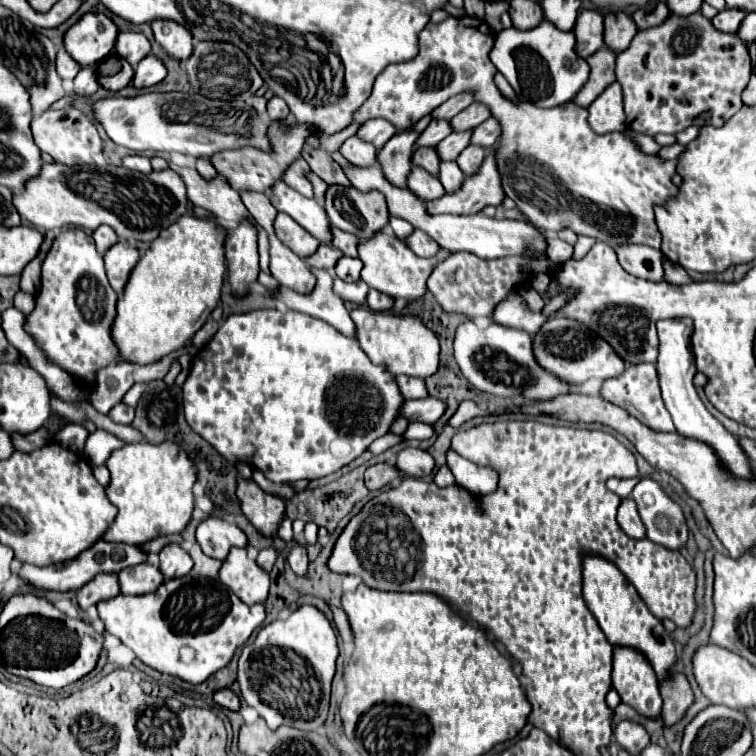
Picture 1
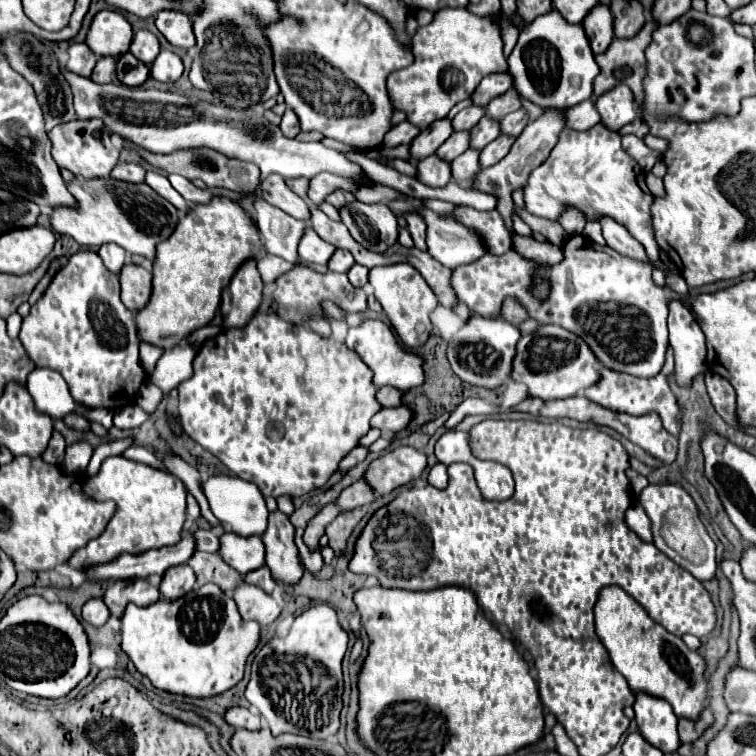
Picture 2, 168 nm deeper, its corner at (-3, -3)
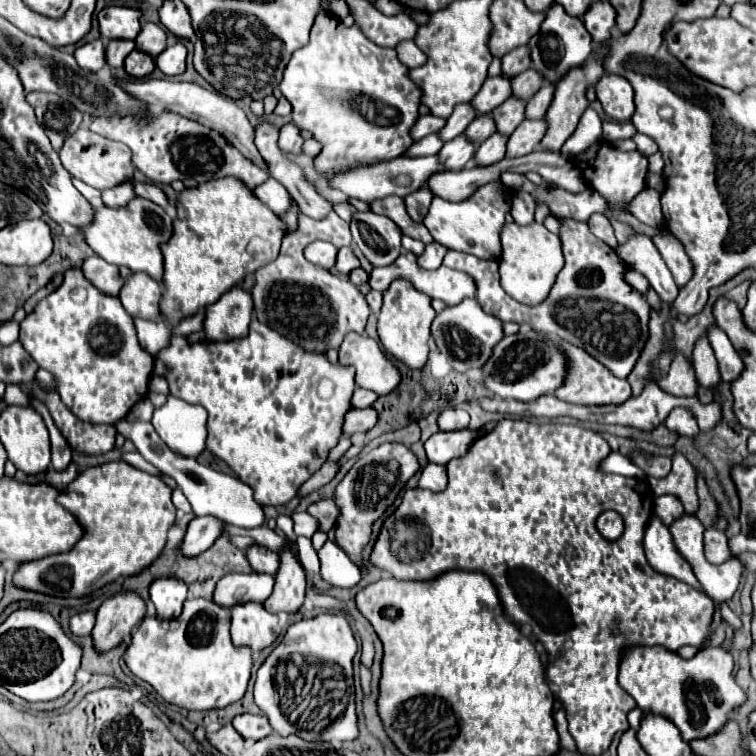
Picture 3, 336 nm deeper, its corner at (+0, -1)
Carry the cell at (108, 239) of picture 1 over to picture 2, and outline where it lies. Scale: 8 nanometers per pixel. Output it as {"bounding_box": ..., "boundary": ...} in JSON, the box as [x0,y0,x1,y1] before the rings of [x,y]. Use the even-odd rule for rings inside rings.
{"bounding_box":[98,244,126,274],"boundary":[[[104,244],[104,246],[100,246],[98,254],[100,254],[104,266],[110,272],[114,272],[114,274],[118,274],[120,268],[126,264],[126,252],[124,252],[124,248],[120,248],[116,244]]]}

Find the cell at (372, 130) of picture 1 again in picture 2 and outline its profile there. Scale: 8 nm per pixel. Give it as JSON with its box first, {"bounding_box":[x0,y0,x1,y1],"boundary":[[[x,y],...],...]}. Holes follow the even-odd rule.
{"bounding_box":[384,122,420,148],"boundary":[[[400,122],[400,124],[394,124],[386,134],[384,134],[384,148],[394,148],[394,146],[400,146],[400,144],[408,144],[412,142],[412,138],[418,134],[420,130],[408,122]]]}

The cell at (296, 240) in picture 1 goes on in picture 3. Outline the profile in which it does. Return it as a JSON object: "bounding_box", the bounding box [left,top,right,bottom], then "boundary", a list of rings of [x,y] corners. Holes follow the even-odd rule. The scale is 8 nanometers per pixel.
{"bounding_box":[305,242,337,270],"boundary":[[[313,242],[305,248],[305,258],[325,270],[331,270],[335,266],[337,248],[329,242]]]}

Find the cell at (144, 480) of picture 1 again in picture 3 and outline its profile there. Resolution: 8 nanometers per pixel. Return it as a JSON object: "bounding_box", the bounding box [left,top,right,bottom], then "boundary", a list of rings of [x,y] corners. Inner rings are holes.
{"bounding_box":[11,460,175,598],"boundary":[[[123,460],[81,470],[77,478],[69,482],[69,486],[65,486],[65,490],[57,496],[57,502],[75,516],[75,520],[83,528],[83,536],[69,552],[19,564],[19,568],[11,578],[11,584],[15,588],[61,598],[89,596],[95,590],[115,582],[117,578],[137,576],[139,572],[143,572],[161,554],[161,550],[167,544],[167,532],[175,524],[175,506],[171,502],[171,488],[159,476],[147,474]]]}

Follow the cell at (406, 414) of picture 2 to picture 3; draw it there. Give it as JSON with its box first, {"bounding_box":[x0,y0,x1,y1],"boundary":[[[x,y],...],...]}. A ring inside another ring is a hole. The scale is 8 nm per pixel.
{"bounding_box":[343,408,377,436],"boundary":[[[351,408],[343,420],[343,436],[351,436],[353,432],[367,432],[377,424],[377,412],[373,408]]]}

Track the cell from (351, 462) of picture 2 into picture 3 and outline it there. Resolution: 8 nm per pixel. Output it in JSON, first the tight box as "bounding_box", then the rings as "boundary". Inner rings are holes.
{"bounding_box":[297,462,339,498],"boundary":[[[327,462],[327,464],[325,464],[323,468],[319,468],[307,482],[303,482],[303,486],[297,490],[297,496],[303,498],[303,496],[309,496],[311,492],[319,490],[321,486],[325,486],[325,484],[335,476],[337,470],[339,470],[337,462]]]}

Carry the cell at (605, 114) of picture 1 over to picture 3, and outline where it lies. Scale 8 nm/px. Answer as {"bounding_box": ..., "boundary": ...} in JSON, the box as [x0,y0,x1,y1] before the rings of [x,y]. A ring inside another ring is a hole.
{"bounding_box":[595,74,635,122],"boundary":[[[605,74],[597,82],[595,90],[597,90],[597,98],[603,104],[603,110],[609,118],[619,120],[619,122],[631,120],[631,116],[635,112],[633,88],[629,82],[625,82],[625,78],[621,78],[617,74]]]}

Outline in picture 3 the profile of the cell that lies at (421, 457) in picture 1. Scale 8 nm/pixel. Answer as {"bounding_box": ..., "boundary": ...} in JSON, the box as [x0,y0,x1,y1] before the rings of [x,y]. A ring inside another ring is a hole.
{"bounding_box":[333,444,419,574],"boundary":[[[381,444],[367,456],[359,458],[347,476],[337,484],[333,500],[339,508],[335,522],[335,542],[337,546],[359,566],[361,574],[367,572],[367,562],[363,562],[363,550],[371,540],[373,524],[387,512],[387,508],[397,500],[401,488],[419,470],[415,454],[403,444]]]}

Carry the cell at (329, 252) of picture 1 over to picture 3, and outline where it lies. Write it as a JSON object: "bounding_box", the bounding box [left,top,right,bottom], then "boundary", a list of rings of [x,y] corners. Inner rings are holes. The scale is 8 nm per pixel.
{"bounding_box":[335,248,361,274],"boundary":[[[341,248],[341,250],[339,250],[335,268],[337,268],[341,274],[349,274],[351,270],[355,270],[355,268],[359,268],[359,266],[361,266],[361,262],[359,262],[359,258],[353,254],[351,248]]]}

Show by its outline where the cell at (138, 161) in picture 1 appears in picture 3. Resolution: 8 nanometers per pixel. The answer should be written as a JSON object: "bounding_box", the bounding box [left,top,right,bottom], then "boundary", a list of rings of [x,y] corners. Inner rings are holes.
{"bounding_box":[103,182,133,208],"boundary":[[[125,182],[125,186],[117,186],[113,190],[103,192],[103,204],[111,206],[111,208],[119,208],[119,206],[127,206],[127,202],[133,198],[133,184]]]}

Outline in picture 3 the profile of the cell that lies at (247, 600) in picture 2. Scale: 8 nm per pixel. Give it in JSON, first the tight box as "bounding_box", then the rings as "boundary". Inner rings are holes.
{"bounding_box":[231,602,279,652],"boundary":[[[261,602],[241,604],[231,610],[231,638],[235,646],[247,646],[251,652],[261,652],[271,646],[279,634],[279,618],[269,614]]]}

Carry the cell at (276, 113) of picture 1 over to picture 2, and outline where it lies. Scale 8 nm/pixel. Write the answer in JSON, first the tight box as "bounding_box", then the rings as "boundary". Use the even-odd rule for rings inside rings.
{"bounding_box":[280,108,300,138],"boundary":[[[286,108],[284,116],[282,116],[282,122],[280,122],[280,130],[284,136],[288,138],[294,138],[298,132],[300,132],[300,126],[298,126],[298,118],[294,116],[292,108]]]}

